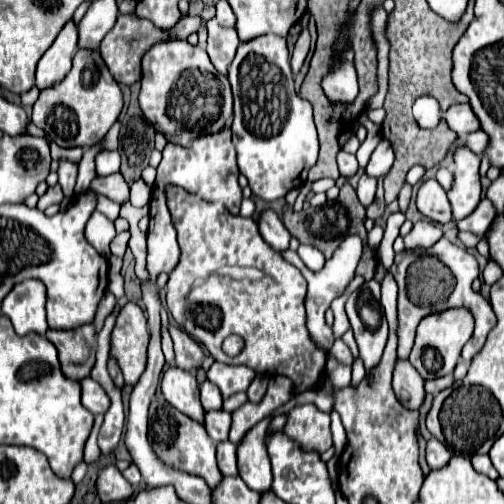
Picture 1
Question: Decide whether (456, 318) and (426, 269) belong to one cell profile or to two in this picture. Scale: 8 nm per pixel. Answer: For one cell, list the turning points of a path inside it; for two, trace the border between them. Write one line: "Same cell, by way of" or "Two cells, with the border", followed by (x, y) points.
Two cells, with the border (438, 310), (449, 308)

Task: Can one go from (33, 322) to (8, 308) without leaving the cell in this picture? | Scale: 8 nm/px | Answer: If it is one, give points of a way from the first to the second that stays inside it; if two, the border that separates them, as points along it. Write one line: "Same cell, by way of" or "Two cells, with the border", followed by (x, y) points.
Same cell, by way of (29, 323)

